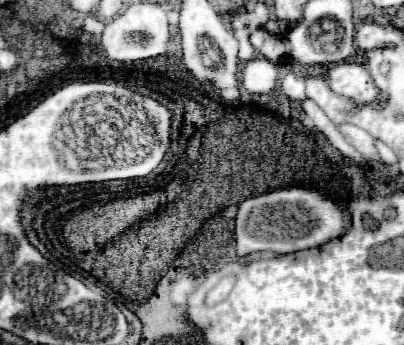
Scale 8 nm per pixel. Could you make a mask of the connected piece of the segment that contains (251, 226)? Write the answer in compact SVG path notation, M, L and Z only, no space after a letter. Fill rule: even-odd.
M291 187L245 199L237 213L237 255L255 251L273 251L277 255L319 247L341 235L349 211L333 203L323 191Z

